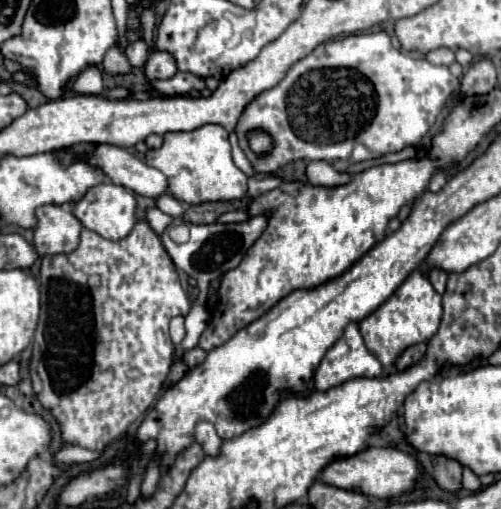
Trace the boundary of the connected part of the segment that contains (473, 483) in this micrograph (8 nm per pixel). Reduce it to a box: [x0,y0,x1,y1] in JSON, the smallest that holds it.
[463,469,481,493]

